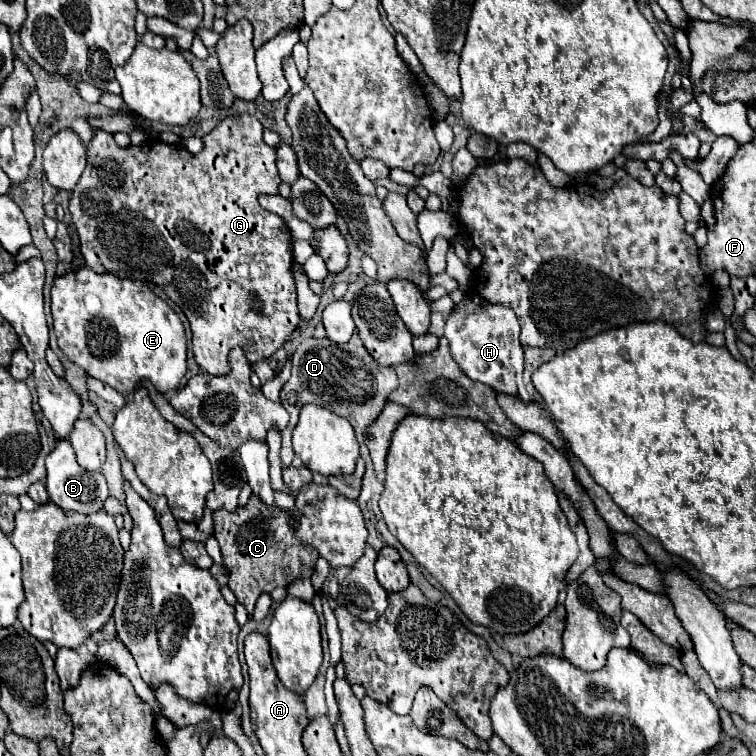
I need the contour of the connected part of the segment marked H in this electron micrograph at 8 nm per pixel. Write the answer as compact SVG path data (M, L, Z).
M467 294L445 322L445 338L459 370L473 382L481 382L493 388L497 394L517 396L515 376L523 372L523 346L519 342L519 322L511 308L503 304L491 304L477 294Z

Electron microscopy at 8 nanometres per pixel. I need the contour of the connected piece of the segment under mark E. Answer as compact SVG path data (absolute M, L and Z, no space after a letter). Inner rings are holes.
M81 268L55 278L51 288L51 314L57 344L63 354L83 368L91 378L109 384L125 398L133 392L133 382L149 380L157 392L167 394L177 390L179 380L187 372L187 336L175 310L151 292L139 280L121 280L115 274L97 274L91 268Z

